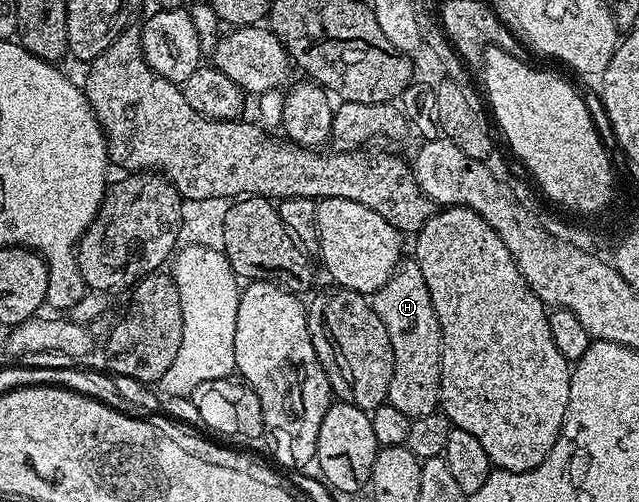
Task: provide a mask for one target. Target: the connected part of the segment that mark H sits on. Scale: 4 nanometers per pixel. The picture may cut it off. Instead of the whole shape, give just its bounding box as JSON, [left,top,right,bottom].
[371,260,441,420]

